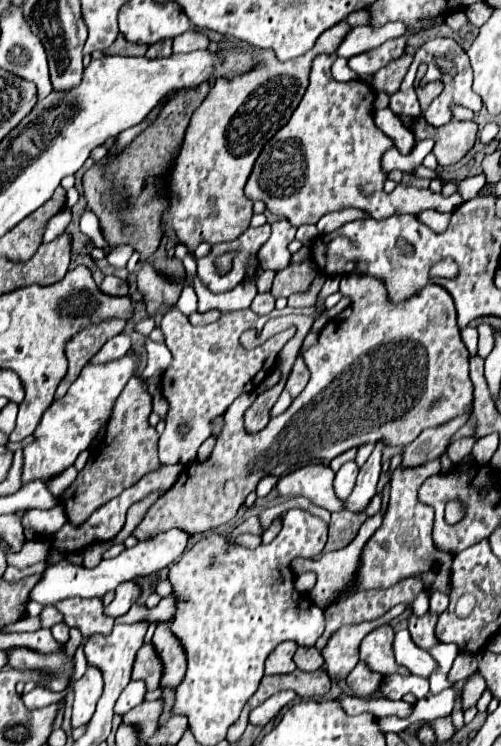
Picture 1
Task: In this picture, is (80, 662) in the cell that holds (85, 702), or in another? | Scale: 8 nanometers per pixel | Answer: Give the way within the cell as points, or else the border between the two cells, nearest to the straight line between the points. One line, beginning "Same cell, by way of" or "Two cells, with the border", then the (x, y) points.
Two cells, with the border (73, 687), (73, 684), (76, 681), (78, 681), (78, 679), (81, 679), (84, 676), (84, 673), (86, 673), (90, 665)

